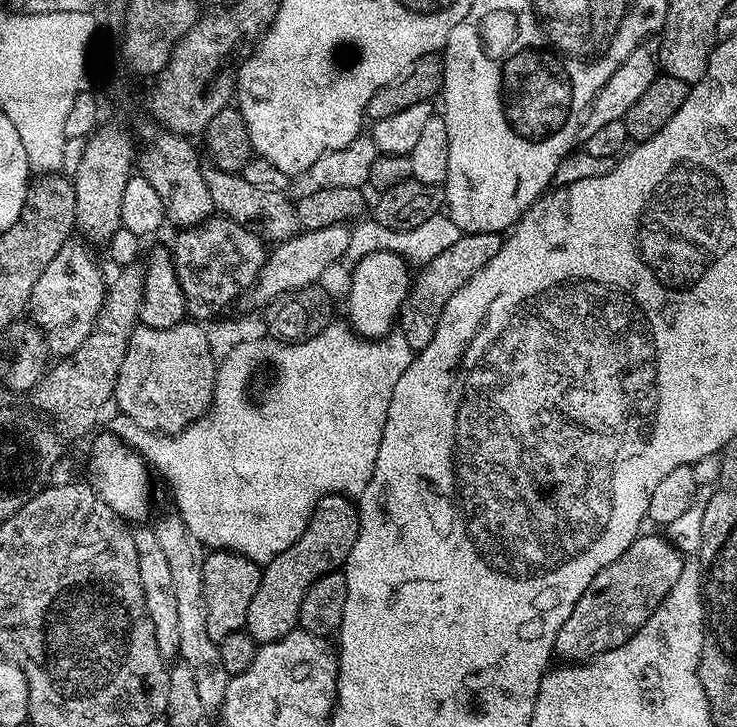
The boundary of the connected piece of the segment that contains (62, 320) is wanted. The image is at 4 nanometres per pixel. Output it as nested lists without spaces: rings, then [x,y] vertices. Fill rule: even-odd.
[[[70,238],[62,250],[50,258],[50,266],[42,270],[38,282],[34,282],[34,290],[30,290],[27,311],[30,316],[32,312],[33,322],[42,331],[48,332],[47,347],[50,352],[52,347],[53,357],[63,358],[74,354],[74,350],[86,342],[104,305],[106,275],[91,250],[83,239]]]

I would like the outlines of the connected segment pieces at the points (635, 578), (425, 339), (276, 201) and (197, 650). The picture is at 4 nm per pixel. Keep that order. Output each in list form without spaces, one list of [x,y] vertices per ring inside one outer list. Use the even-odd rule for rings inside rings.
[[[641,534],[610,566],[596,575],[594,582],[578,598],[570,618],[562,622],[554,649],[564,662],[587,662],[606,650],[622,646],[658,610],[658,606],[670,594],[674,582],[684,569],[685,553],[671,540],[660,536]]]
[[[473,232],[462,234],[454,246],[447,247],[442,254],[419,269],[411,281],[408,296],[398,313],[398,331],[410,342],[413,353],[422,351],[426,346],[430,346],[430,340],[434,338],[434,330],[438,326],[438,320],[442,318],[442,310],[446,302],[463,284],[470,282],[494,254],[498,254],[502,243],[502,236],[499,232]]]
[[[208,166],[203,169],[206,190],[210,190],[213,209],[221,217],[228,217],[238,224],[251,229],[261,238],[276,236],[275,238],[287,238],[297,235],[296,205],[282,192],[274,190],[258,190],[258,186],[250,186],[243,174],[235,172],[223,172],[217,168]]]
[[[174,512],[164,515],[155,523],[158,542],[169,561],[170,575],[173,578],[174,594],[178,605],[178,642],[180,643],[179,659],[194,670],[194,682],[198,689],[198,698],[202,698],[202,706],[206,710],[219,709],[226,694],[226,686],[230,679],[217,641],[210,638],[206,631],[206,602],[202,586],[202,570],[207,556],[204,544],[191,533],[181,517]]]

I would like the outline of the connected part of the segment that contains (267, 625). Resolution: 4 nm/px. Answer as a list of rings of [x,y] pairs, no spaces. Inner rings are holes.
[[[337,494],[317,502],[316,511],[312,513],[298,542],[282,550],[278,558],[263,565],[260,585],[258,590],[254,590],[254,599],[250,602],[250,610],[246,610],[244,623],[244,628],[256,640],[257,645],[269,644],[297,631],[306,590],[319,576],[343,569],[350,550],[354,550],[359,529],[360,514],[357,505],[349,497]]]

